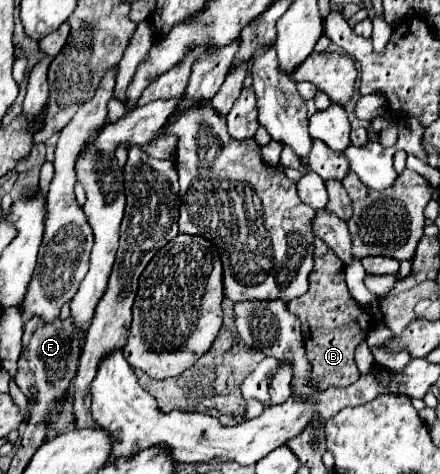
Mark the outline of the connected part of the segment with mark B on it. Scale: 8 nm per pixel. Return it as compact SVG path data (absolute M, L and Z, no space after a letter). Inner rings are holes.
M315 239L313 257L315 265L309 275L309 291L287 303L287 311L291 311L301 321L303 341L312 366L311 385L318 389L347 387L357 381L355 351L363 341L367 341L373 317L351 295L345 283L345 267L335 251L331 251L321 239Z

